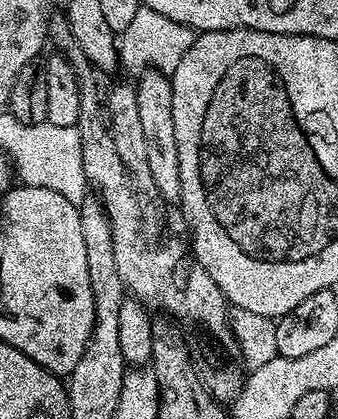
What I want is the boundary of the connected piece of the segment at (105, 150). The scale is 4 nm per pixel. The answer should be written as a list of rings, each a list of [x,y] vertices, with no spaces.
[[[52,16],[49,21],[49,41],[56,45],[58,52],[67,58],[73,67],[73,75],[77,75],[77,91],[81,95],[81,115],[79,117],[78,131],[81,135],[81,163],[85,167],[85,175],[88,182],[93,183],[99,190],[97,196],[103,203],[103,211],[107,214],[111,230],[113,231],[113,259],[117,263],[117,275],[121,275],[126,292],[136,301],[141,301],[147,307],[155,311],[166,311],[173,318],[178,330],[183,334],[187,343],[187,353],[191,357],[191,366],[199,373],[201,383],[211,392],[212,397],[220,403],[230,403],[235,400],[237,394],[243,389],[245,380],[245,366],[239,355],[239,345],[235,342],[235,332],[231,329],[229,316],[229,302],[224,297],[221,287],[213,283],[209,271],[201,267],[201,263],[195,260],[192,250],[186,244],[183,245],[177,238],[171,237],[168,241],[155,241],[159,233],[155,230],[153,222],[147,222],[146,211],[139,202],[136,186],[129,176],[125,163],[121,163],[121,155],[117,155],[117,147],[113,144],[113,135],[107,130],[107,124],[103,122],[101,114],[105,105],[101,100],[101,89],[95,82],[97,70],[94,65],[85,59],[85,51],[73,39],[73,31],[69,31],[69,23],[66,16]]]

